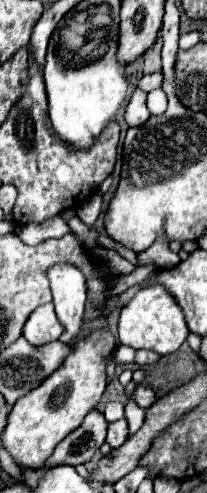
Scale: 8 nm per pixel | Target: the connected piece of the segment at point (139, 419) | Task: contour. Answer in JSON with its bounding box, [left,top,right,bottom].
[125,400,145,437]

